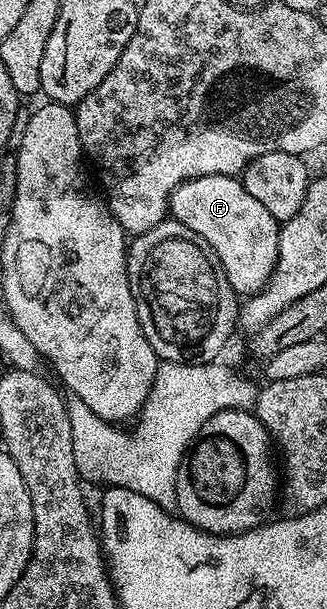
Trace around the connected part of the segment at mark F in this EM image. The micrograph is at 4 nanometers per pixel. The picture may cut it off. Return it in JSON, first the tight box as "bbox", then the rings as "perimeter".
{"bbox":[170,174,281,295],"perimeter":[[[231,174],[198,176],[183,182],[172,193],[170,214],[175,221],[186,224],[214,248],[230,284],[237,295],[257,294],[268,285],[278,260],[281,223],[246,192],[243,181]]]}

